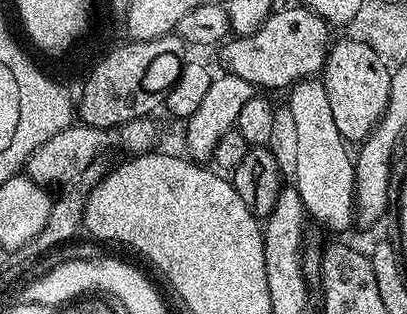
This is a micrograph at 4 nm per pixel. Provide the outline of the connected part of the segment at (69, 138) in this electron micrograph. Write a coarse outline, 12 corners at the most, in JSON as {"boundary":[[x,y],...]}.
{"boundary":[[148,116],[111,129],[83,124],[50,136],[28,157],[26,173],[63,188],[95,158],[157,149]]}

